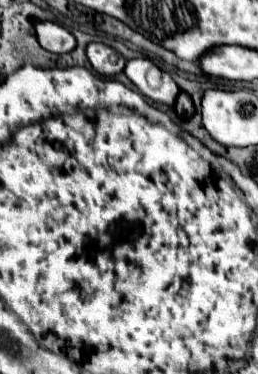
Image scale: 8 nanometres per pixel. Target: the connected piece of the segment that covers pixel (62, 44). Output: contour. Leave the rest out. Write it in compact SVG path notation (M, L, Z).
M50 21L36 23L36 35L40 45L50 53L70 53L76 47L74 35Z

